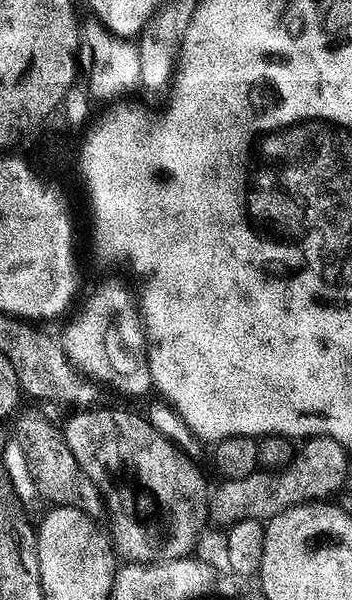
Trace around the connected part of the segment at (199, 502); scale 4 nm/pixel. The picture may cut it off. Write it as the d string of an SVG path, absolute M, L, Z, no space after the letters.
M90 406L85 410L75 411L78 413L75 416L68 417L66 424L63 423L61 425L61 430L62 437L68 442L68 450L72 450L72 458L76 458L76 462L82 467L84 474L88 474L88 478L92 478L92 482L96 482L96 486L108 501L108 512L111 512L114 518L112 544L116 549L117 555L119 557L126 556L122 558L130 562L157 562L191 555L195 551L194 543L197 542L198 535L202 532L202 527L208 524L208 487L206 488L206 480L202 477L201 470L194 465L195 461L187 456L178 445L172 443L164 434L160 434L160 430L156 430L151 426L149 419L145 415L137 416L136 413L129 412L126 408L98 407Z

